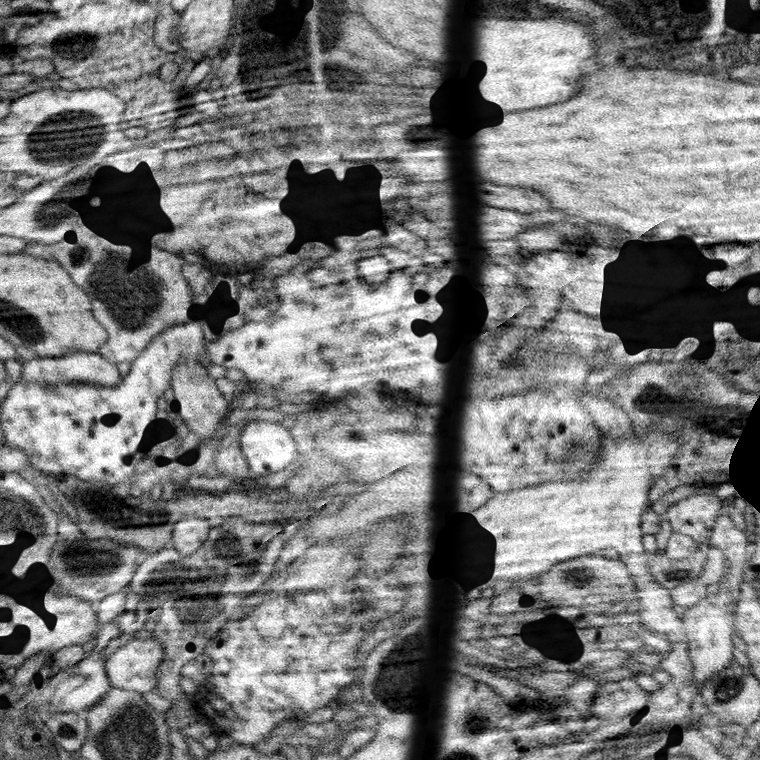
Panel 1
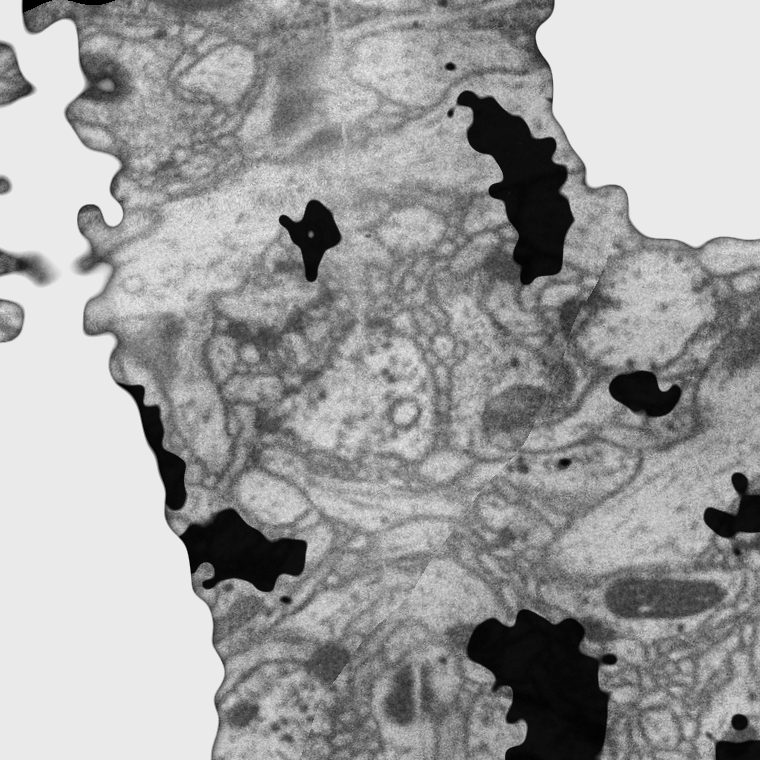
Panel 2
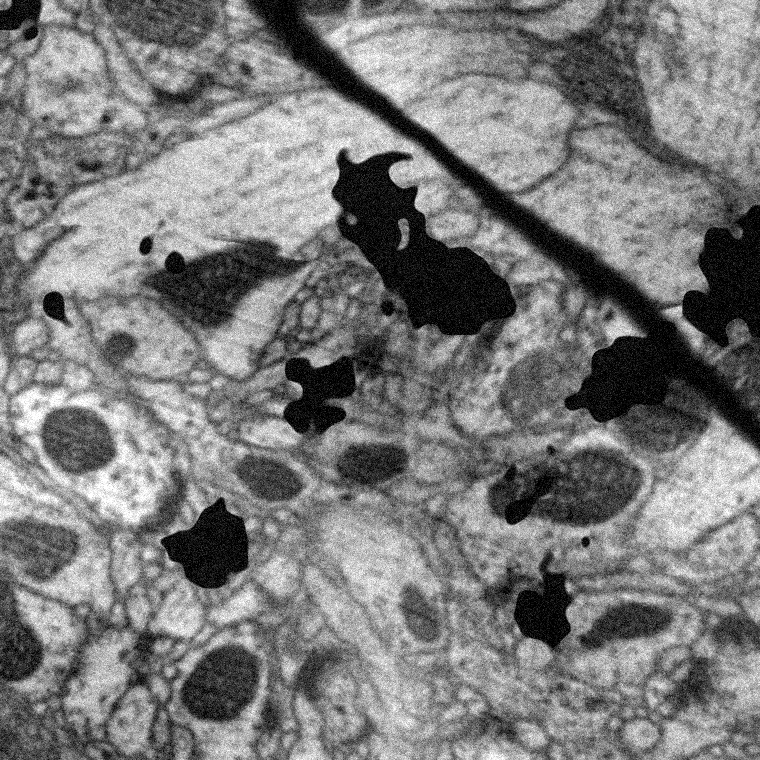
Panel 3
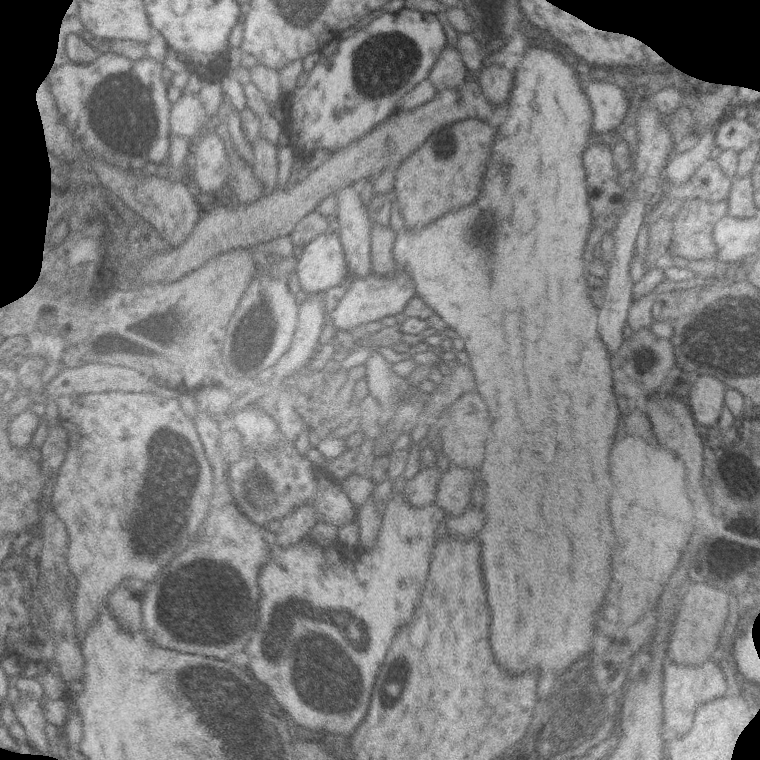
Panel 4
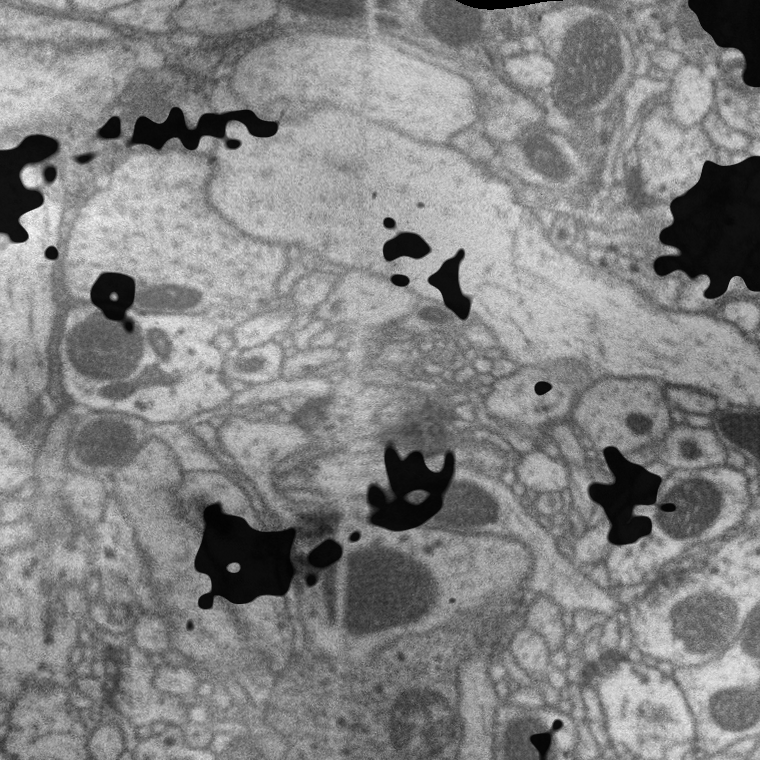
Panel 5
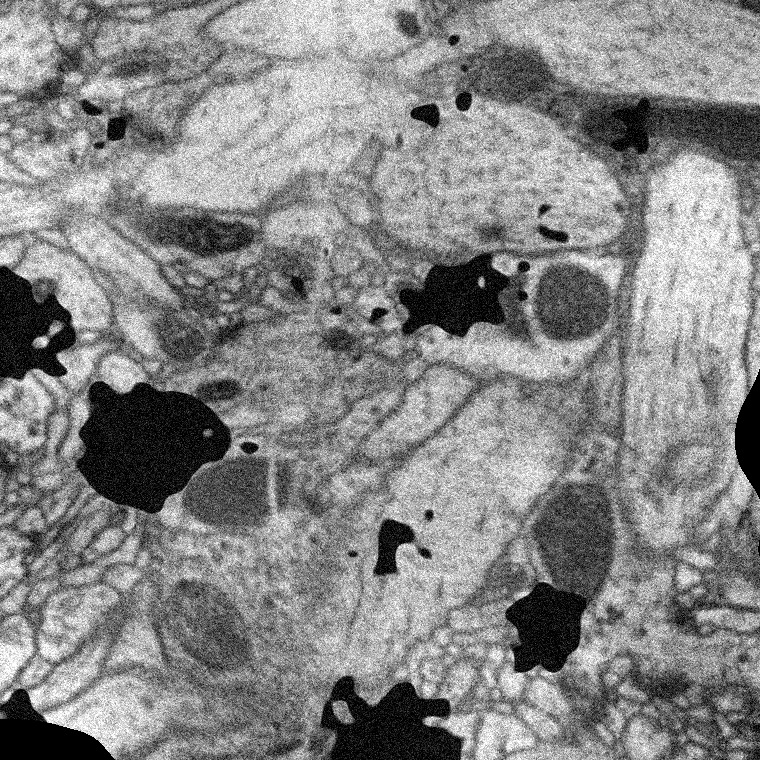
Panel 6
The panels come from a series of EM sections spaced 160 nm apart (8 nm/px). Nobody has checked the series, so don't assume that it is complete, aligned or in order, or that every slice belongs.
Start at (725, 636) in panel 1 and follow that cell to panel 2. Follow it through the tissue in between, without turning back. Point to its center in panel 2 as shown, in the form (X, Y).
(743, 697)

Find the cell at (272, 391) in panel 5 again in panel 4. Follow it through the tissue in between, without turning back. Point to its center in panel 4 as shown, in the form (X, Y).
(298, 524)

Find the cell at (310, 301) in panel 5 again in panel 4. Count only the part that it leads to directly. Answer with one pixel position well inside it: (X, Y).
(454, 484)

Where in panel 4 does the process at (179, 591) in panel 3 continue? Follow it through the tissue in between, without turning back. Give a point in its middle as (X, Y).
(186, 116)

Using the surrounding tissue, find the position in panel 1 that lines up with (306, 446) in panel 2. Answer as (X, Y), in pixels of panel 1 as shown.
(285, 387)

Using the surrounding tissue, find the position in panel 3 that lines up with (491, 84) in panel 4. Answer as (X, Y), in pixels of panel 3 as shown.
(52, 333)

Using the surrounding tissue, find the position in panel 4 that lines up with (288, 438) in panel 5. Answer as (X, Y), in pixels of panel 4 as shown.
(282, 442)

